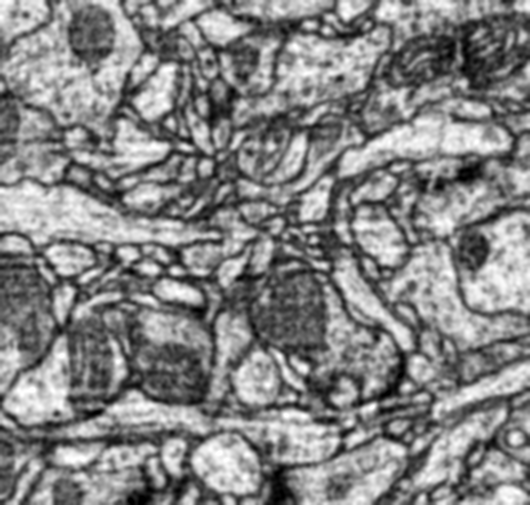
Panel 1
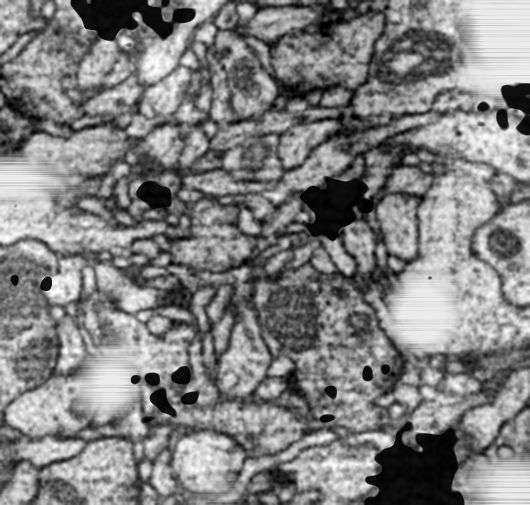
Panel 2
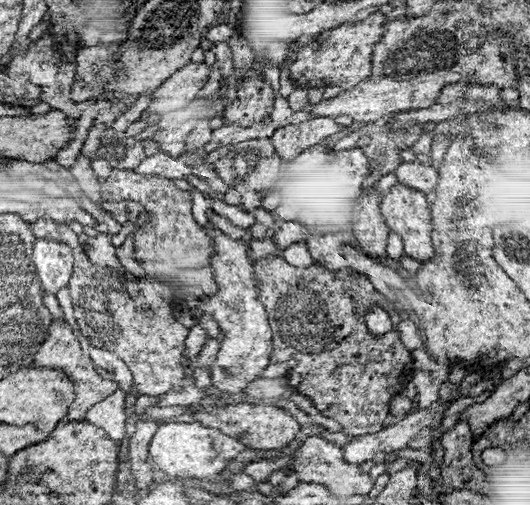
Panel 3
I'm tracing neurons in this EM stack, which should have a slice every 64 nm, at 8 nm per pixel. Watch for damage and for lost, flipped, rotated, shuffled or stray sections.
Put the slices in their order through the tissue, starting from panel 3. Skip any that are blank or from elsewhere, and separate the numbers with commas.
3, 2, 1

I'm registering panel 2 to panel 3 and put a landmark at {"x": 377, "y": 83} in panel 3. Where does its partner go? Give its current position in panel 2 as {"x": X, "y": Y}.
{"x": 378, "y": 82}

